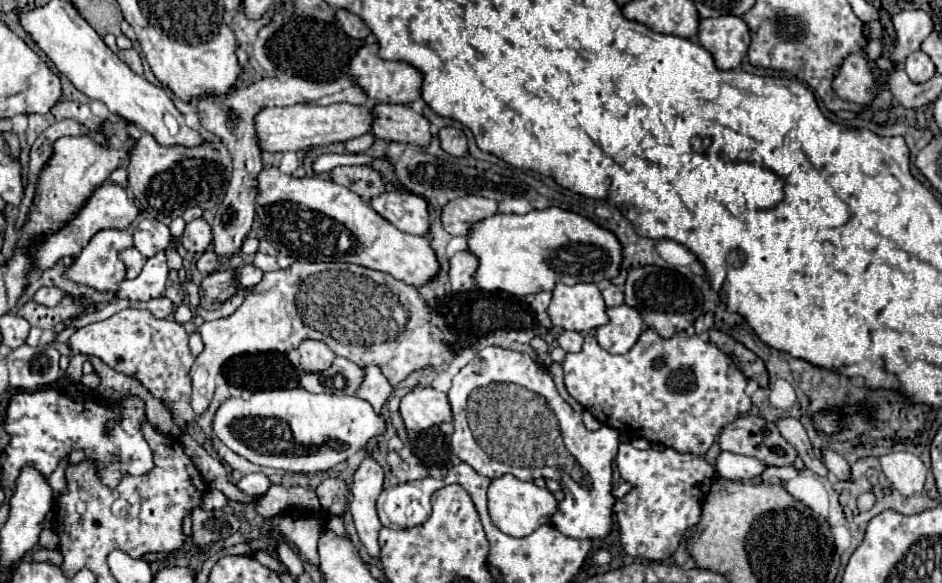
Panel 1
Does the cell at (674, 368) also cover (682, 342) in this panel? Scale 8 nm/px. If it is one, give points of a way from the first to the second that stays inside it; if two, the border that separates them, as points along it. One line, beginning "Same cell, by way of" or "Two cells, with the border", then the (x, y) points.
Same cell, by way of (675, 361), (690, 357)

